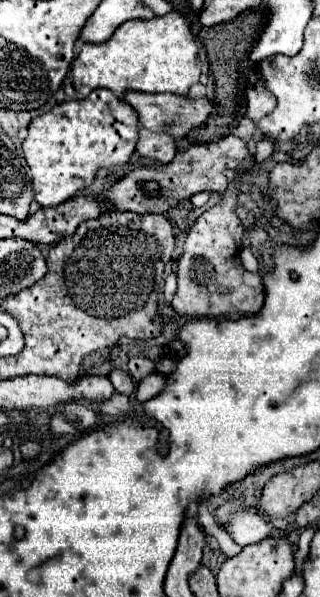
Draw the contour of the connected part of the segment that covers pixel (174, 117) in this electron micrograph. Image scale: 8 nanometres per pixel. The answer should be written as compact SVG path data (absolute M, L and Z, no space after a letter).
M129 92L125 102L139 112L141 126L147 130L163 130L163 126L171 126L171 130L175 130L175 140L181 140L193 128L203 126L213 110L213 104L207 98L187 98L187 94Z

